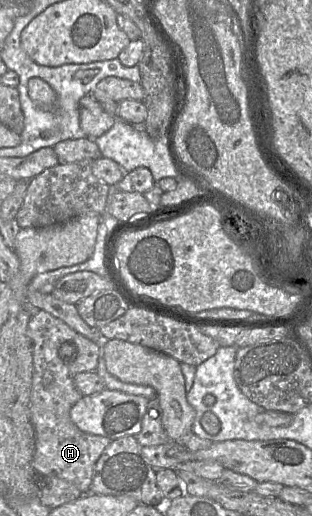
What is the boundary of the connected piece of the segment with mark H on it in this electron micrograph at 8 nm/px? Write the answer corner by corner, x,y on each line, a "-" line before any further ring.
34,310
31,318
28,322
28,334
32,340
32,354
33,354
33,377
32,377
32,385
31,385
31,399
30,399
30,419
31,423
34,427
35,431
35,452
33,456
32,466
34,471
39,476
56,476
58,478
64,479
73,485
75,485
82,494
90,493
90,486
92,482
94,466
101,456
102,452
105,448
111,443
111,439
99,435
89,434
81,431
71,420
70,411
73,405
80,400
83,395
79,392
74,383
74,377
76,374
81,372
90,372
95,371
98,365
98,357
99,357
99,345
88,338
82,336
77,333
73,329
71,329
65,322
54,317
50,313
44,310

